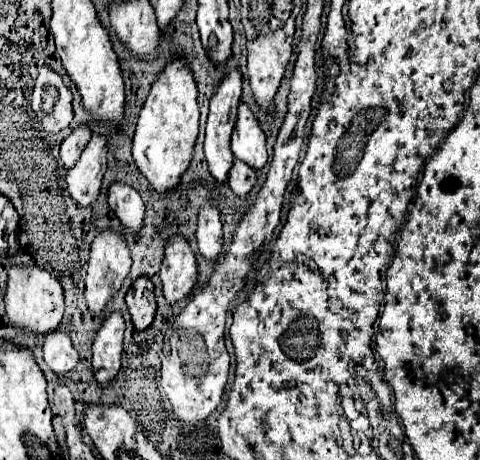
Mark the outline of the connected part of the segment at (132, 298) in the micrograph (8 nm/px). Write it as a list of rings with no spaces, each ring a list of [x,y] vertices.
[[[139,277],[125,295],[135,331],[145,331],[155,317],[157,301],[153,295],[153,283],[147,277]]]

